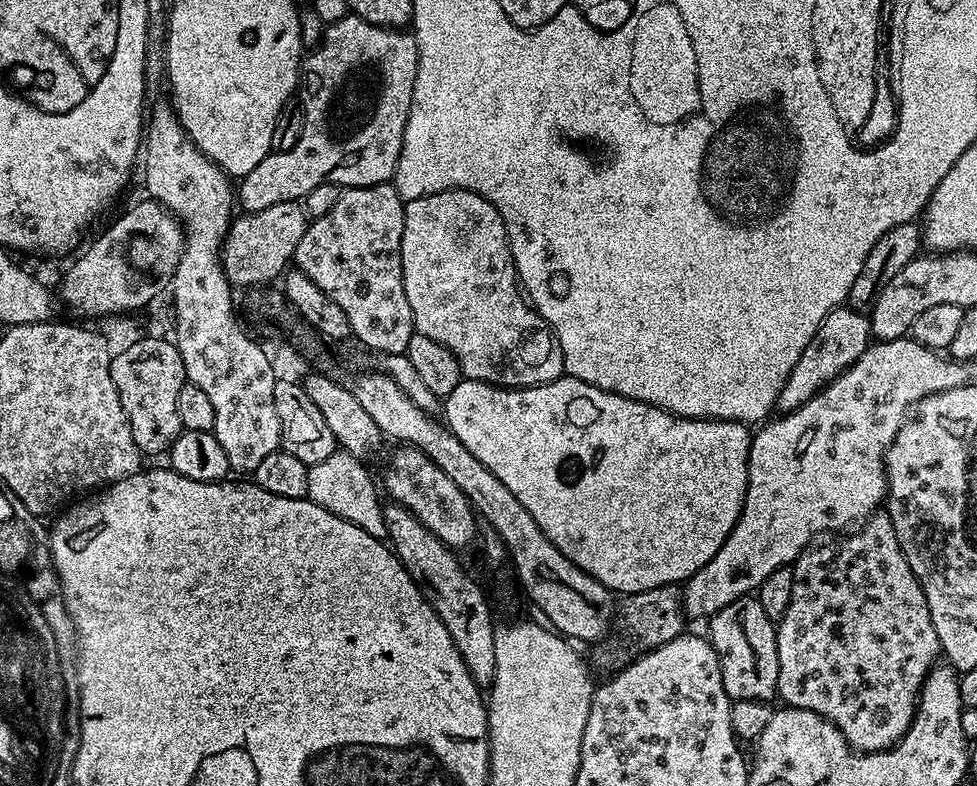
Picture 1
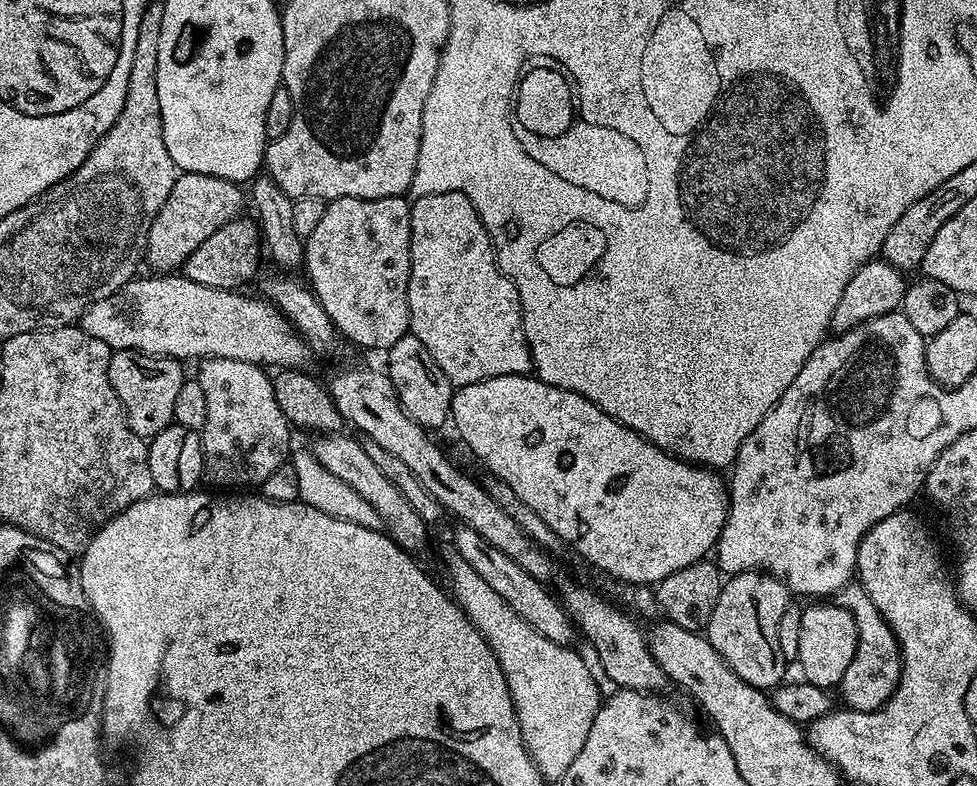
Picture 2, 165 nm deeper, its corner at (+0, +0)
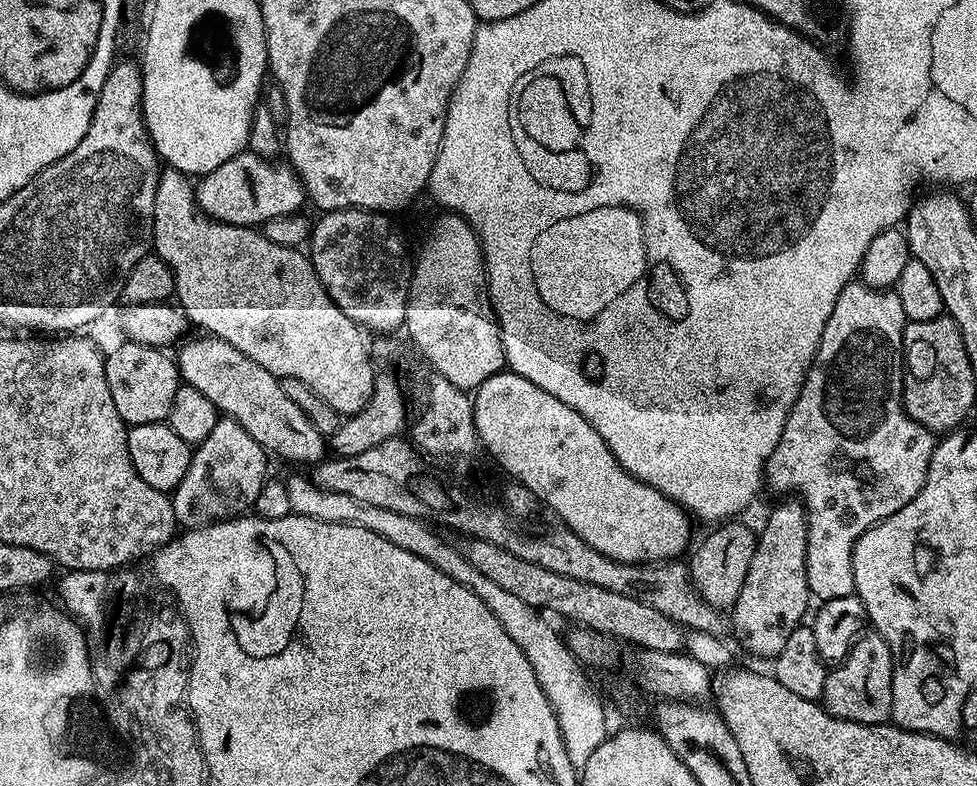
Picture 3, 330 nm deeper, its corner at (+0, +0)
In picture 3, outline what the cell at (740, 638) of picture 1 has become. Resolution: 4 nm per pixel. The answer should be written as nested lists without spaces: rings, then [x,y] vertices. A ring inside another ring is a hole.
[[[799,499],[781,500],[784,501],[769,514],[764,529],[759,529],[754,558],[750,558],[750,570],[746,570],[746,582],[742,582],[742,590],[730,609],[730,628],[736,631],[741,646],[756,656],[768,656],[768,658],[775,658],[782,650],[782,646],[786,646],[786,638],[790,638],[795,628],[801,627],[803,620],[800,619],[808,608],[808,600],[810,601],[806,578],[806,542],[808,541],[806,509]]]

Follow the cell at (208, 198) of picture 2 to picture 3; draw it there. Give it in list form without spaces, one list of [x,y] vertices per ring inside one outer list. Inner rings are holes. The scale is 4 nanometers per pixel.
[[[242,151],[234,158],[222,162],[218,170],[199,177],[196,189],[196,205],[206,216],[214,220],[220,220],[224,224],[242,224],[245,226],[263,226],[268,220],[279,216],[295,216],[306,204],[304,195],[304,183],[301,182],[295,170],[287,163],[273,162],[271,159],[259,156],[250,151]]]

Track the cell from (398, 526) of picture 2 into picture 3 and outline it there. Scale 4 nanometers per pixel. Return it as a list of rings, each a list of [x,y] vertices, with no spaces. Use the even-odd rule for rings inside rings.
[[[200,334],[197,340],[187,340],[179,345],[180,353],[174,356],[181,381],[206,394],[206,398],[214,402],[217,413],[239,422],[242,430],[246,430],[246,434],[250,434],[250,438],[254,438],[254,442],[273,457],[281,456],[284,460],[307,466],[315,466],[325,459],[324,433],[318,431],[314,422],[310,422],[310,418],[290,402],[290,398],[286,398],[277,376],[270,374],[270,370],[262,370],[258,362],[246,358],[242,350],[217,336]]]

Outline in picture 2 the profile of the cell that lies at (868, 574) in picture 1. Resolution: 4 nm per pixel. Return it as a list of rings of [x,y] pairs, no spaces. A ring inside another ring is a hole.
[[[852,582],[840,589],[838,604],[853,615],[857,624],[857,650],[846,672],[842,674],[838,692],[853,712],[877,711],[888,703],[900,681],[900,644],[859,583]]]

